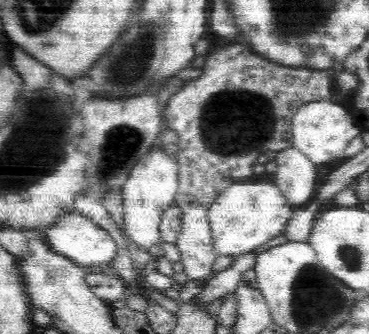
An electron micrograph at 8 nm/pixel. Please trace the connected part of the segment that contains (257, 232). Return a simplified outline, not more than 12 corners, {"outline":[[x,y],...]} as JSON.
{"outline":[[268,175],[208,211],[213,248],[237,257],[281,235],[295,208]]}

